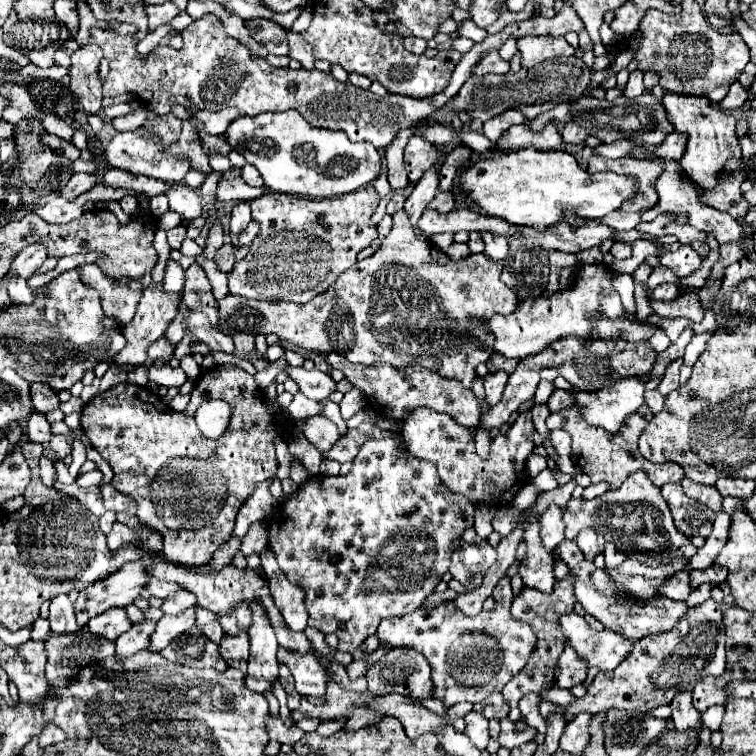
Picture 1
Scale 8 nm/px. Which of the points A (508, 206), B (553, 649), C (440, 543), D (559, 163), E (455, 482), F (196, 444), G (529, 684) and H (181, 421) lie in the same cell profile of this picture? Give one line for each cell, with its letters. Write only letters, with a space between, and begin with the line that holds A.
A D
B G
C
E
F H

